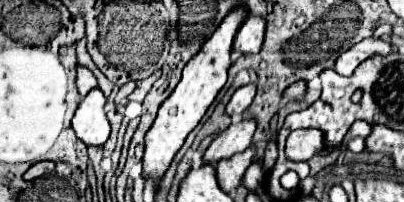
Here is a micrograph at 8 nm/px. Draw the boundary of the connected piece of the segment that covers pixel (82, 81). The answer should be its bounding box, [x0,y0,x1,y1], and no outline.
[75,66,97,96]

